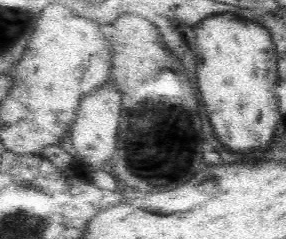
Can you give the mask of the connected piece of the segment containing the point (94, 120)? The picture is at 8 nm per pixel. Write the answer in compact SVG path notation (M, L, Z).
M110 83L95 88L91 94L87 94L81 100L81 104L79 104L79 108L75 112L75 120L71 122L66 145L75 158L79 161L101 166L115 154L123 100L124 98L121 98L119 91Z

